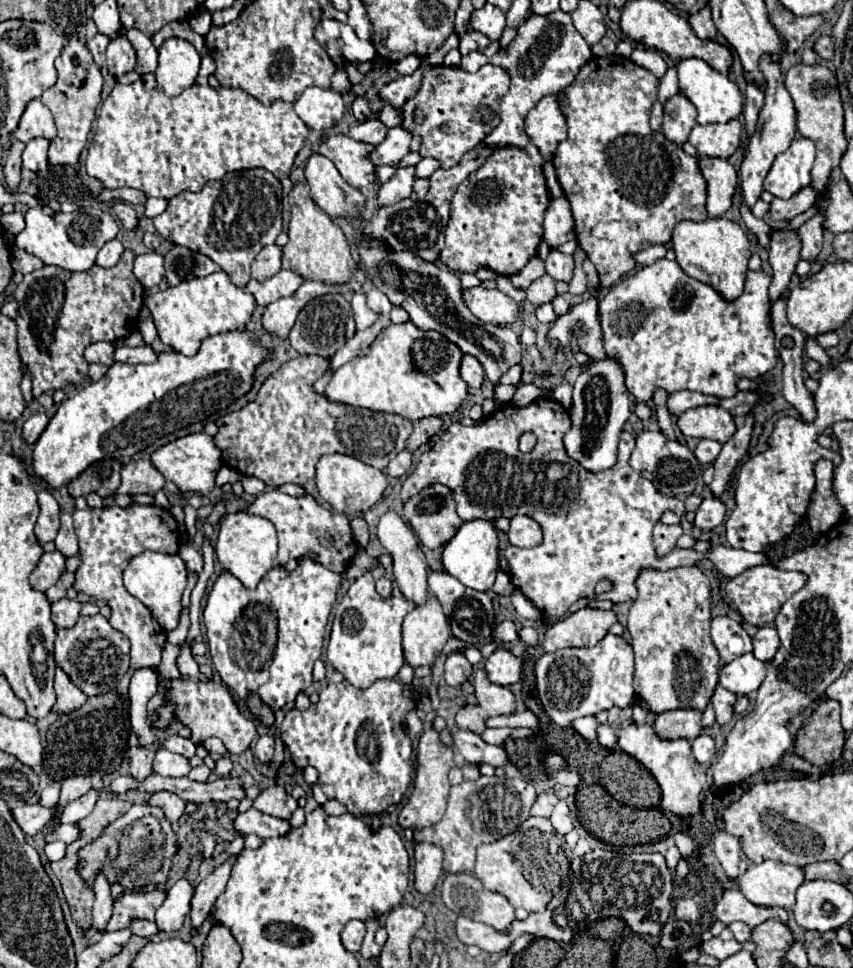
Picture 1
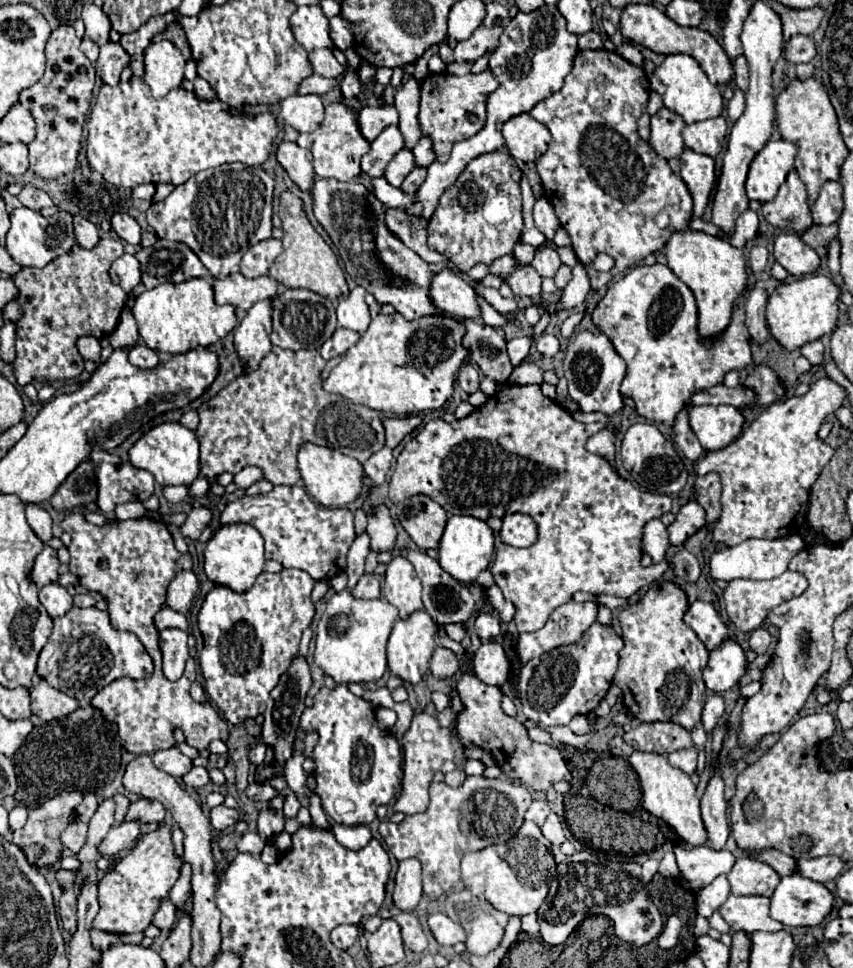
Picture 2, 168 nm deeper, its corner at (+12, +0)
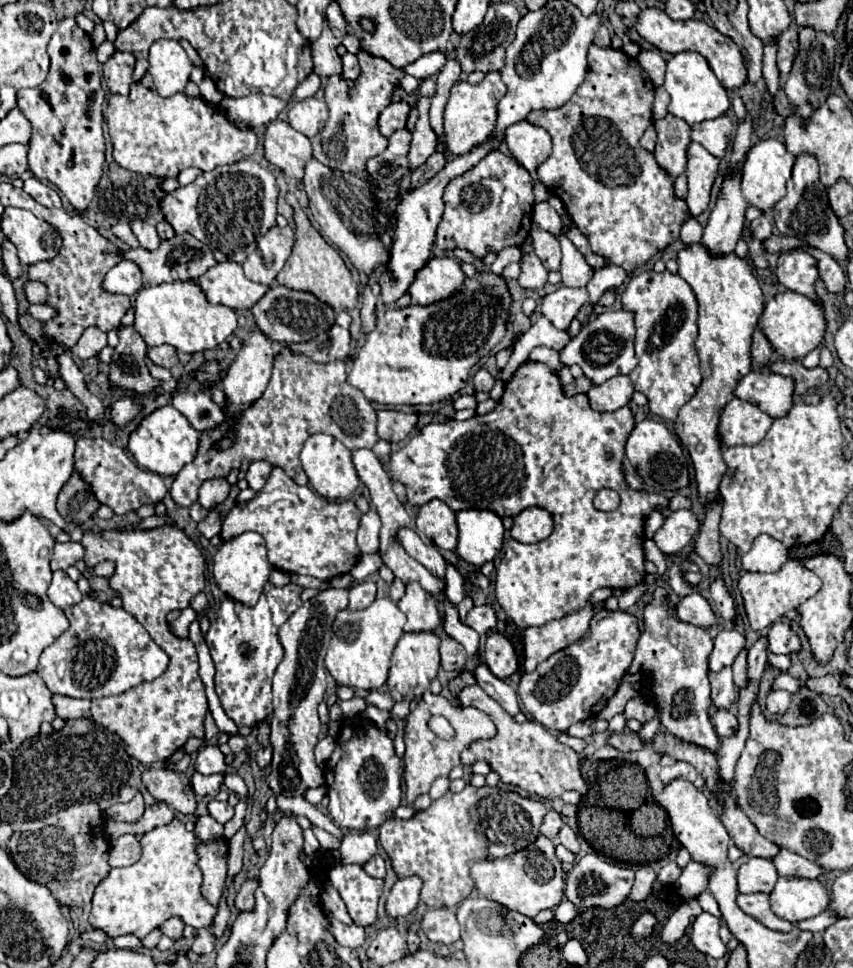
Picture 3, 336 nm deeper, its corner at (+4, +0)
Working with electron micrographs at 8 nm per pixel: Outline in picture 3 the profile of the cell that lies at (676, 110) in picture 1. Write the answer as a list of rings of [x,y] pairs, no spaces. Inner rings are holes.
[[[668,113],[664,119],[654,121],[654,129],[658,133],[658,143],[654,149],[656,163],[676,179],[686,171],[686,149],[692,141],[690,125]]]

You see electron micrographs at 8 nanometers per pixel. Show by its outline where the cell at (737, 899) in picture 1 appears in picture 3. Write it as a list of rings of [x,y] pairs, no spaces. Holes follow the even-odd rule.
[[[752,893],[752,895],[738,895],[738,907],[752,915],[754,919],[758,919],[762,925],[766,925],[768,929],[774,929],[774,931],[792,931],[794,925],[790,921],[784,921],[780,917],[774,915],[774,911],[770,909],[770,901],[768,901],[768,895],[766,893]]]

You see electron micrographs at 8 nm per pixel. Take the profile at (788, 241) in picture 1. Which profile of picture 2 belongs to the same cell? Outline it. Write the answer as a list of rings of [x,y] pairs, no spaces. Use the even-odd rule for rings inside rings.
[[[752,287],[748,291],[746,301],[746,327],[752,335],[752,341],[764,343],[770,337],[768,323],[766,323],[766,303],[768,303],[768,291],[762,287]]]

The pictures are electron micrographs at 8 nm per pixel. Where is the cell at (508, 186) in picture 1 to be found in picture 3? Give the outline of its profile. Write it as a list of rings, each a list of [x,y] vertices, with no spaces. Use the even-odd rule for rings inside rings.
[[[500,149],[490,151],[464,175],[452,179],[444,191],[444,215],[436,231],[436,247],[440,251],[464,249],[476,259],[490,251],[498,253],[510,245],[522,245],[532,227],[534,181],[528,171]]]

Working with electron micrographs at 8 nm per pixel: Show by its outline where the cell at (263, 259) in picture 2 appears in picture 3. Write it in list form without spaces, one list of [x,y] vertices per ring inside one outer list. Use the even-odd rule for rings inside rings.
[[[272,227],[266,235],[258,239],[256,251],[242,263],[244,275],[250,281],[272,287],[276,283],[278,271],[284,267],[290,251],[294,247],[294,231],[290,227]]]

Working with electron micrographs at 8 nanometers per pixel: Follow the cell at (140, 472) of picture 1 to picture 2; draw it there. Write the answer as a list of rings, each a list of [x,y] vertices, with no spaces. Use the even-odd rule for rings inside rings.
[[[92,451],[90,461],[96,465],[100,511],[112,513],[118,503],[146,501],[154,493],[152,473],[106,451]]]

